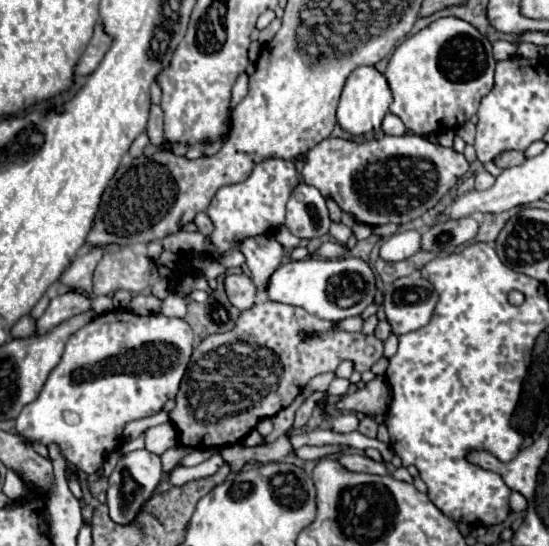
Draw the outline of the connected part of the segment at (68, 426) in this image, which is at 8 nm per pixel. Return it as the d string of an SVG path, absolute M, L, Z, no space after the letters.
M130 310L100 314L68 338L62 360L50 372L40 396L16 418L16 430L30 442L40 442L44 446L58 444L66 460L76 464L86 474L96 474L102 468L104 458L122 444L122 430L126 422L154 416L162 410L166 400L176 396L192 350L192 328L180 318L168 318L162 314L138 316Z

